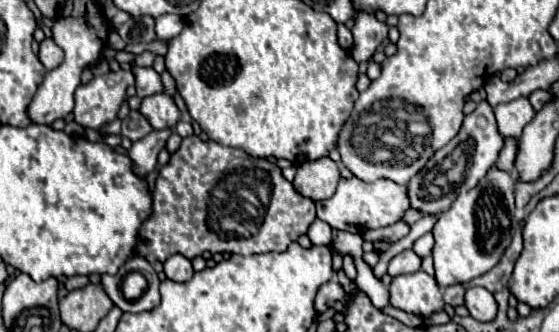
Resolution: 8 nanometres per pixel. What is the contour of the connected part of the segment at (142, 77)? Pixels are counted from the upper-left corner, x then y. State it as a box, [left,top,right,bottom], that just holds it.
[132,63,164,99]

